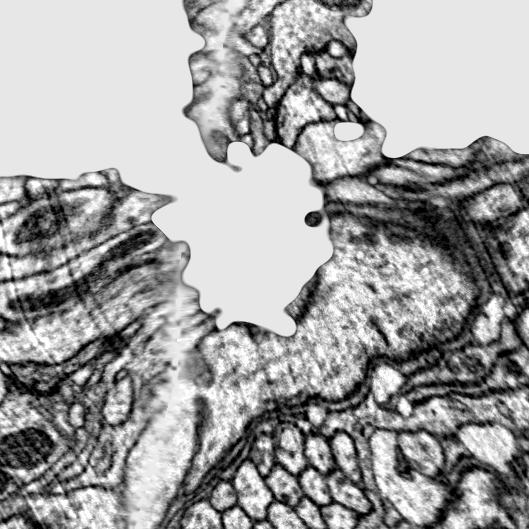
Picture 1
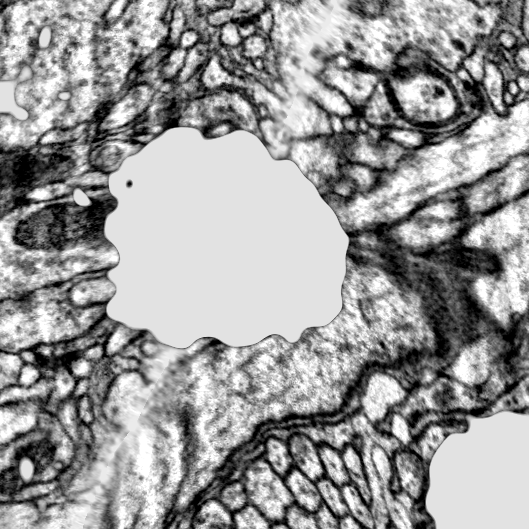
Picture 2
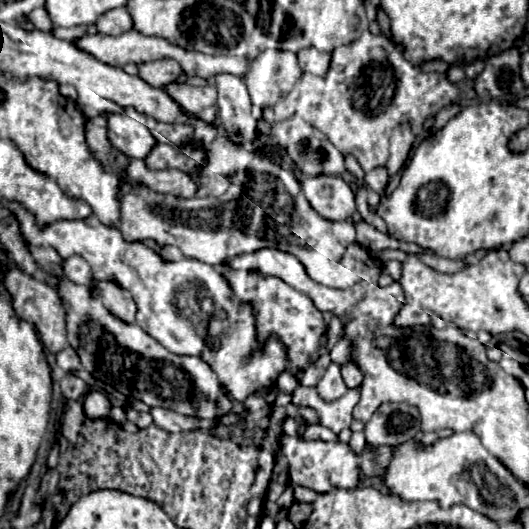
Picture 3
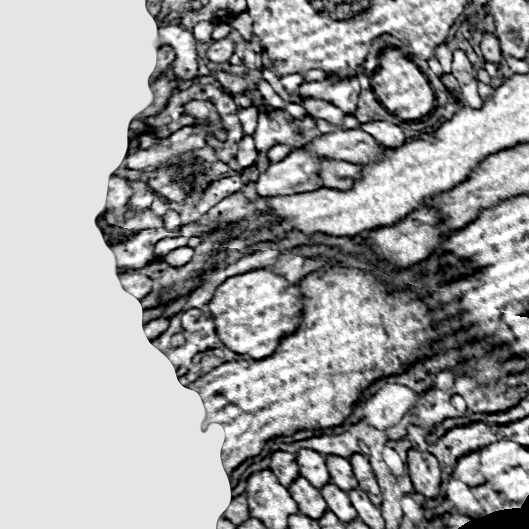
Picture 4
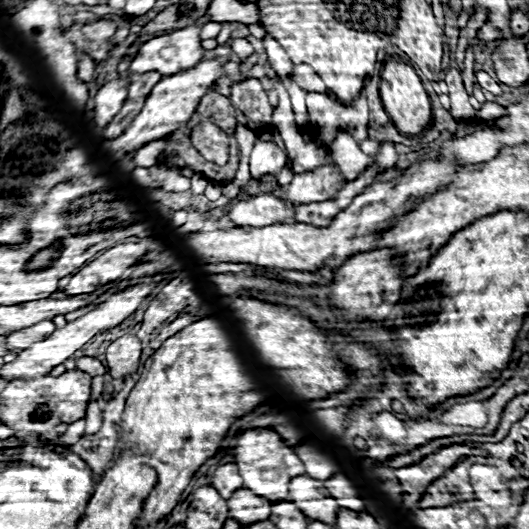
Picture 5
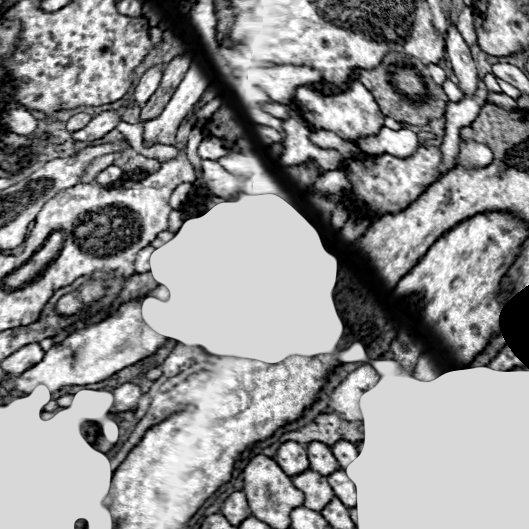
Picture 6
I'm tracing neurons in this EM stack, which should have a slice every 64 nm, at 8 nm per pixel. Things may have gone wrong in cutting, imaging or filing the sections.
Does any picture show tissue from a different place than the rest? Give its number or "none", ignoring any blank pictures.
3

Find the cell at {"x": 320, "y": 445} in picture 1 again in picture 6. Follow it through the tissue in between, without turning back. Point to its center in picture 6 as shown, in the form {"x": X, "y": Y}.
{"x": 347, "y": 453}

